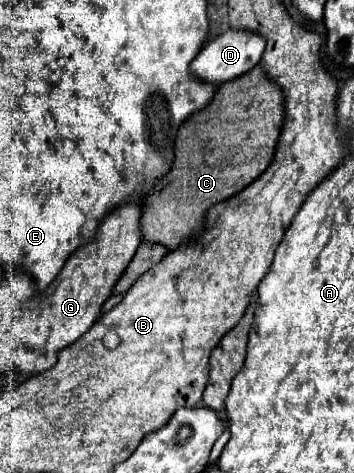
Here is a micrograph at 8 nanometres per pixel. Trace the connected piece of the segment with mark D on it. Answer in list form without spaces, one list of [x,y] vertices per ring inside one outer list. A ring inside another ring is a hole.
[[[226,30],[224,34],[220,34],[218,38],[214,38],[212,42],[208,42],[200,54],[194,58],[194,62],[190,64],[190,74],[202,82],[220,86],[224,82],[230,82],[234,78],[240,78],[242,74],[250,72],[258,62],[260,56],[264,52],[264,38],[260,34],[254,36],[254,32],[238,32],[238,30]]]

